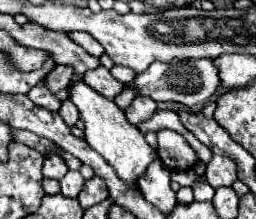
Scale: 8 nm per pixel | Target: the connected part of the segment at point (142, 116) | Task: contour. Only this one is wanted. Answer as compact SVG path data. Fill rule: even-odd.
M137 96L133 100L133 104L125 110L125 116L131 124L141 124L141 122L147 122L153 114L157 112L157 102L151 100L151 98L143 98L143 96Z

